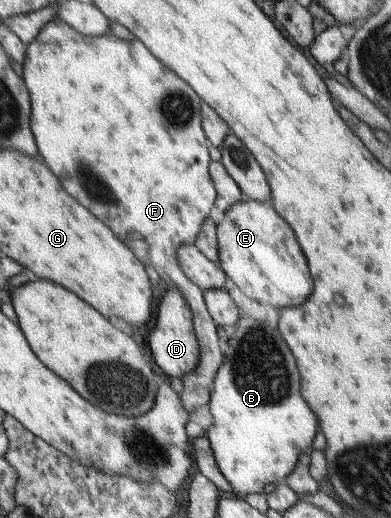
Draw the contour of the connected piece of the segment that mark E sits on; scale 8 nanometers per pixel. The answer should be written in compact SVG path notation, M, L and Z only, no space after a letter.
M250 199L234 204L224 213L217 232L221 267L248 298L274 307L296 307L312 295L314 279L310 275L308 281L306 255L292 227L274 207Z

